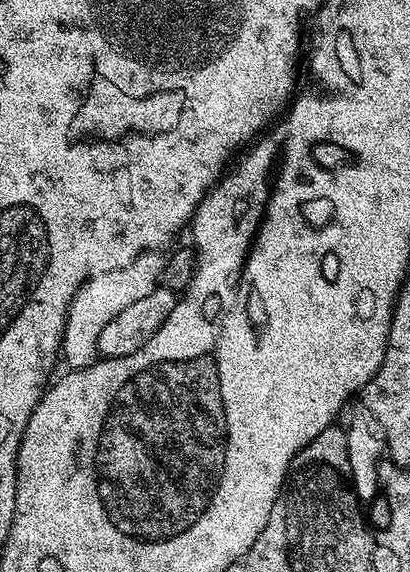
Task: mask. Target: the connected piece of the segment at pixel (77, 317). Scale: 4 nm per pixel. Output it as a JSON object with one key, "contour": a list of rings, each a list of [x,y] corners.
{"contour":[[[146,250],[122,268],[108,270],[104,274],[93,274],[81,286],[68,309],[61,342],[61,355],[69,369],[92,366],[99,359],[98,340],[106,324],[110,324],[110,320],[114,320],[118,312],[142,300],[142,296],[150,296],[150,292],[161,285],[165,261],[165,255],[160,250]]]}

